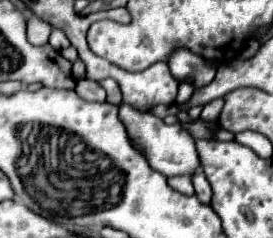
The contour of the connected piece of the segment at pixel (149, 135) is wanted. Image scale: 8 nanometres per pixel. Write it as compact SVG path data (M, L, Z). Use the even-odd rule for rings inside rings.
M121 103L118 111L118 117L122 119L122 123L126 125L126 133L132 141L132 145L136 149L140 149L140 153L146 157L148 165L166 175L192 175L194 169L198 169L198 153L194 147L194 139L190 137L190 133L184 129L184 123L178 121L174 125L166 125L160 117L152 115L152 113L142 113L140 109L135 109L128 104Z

